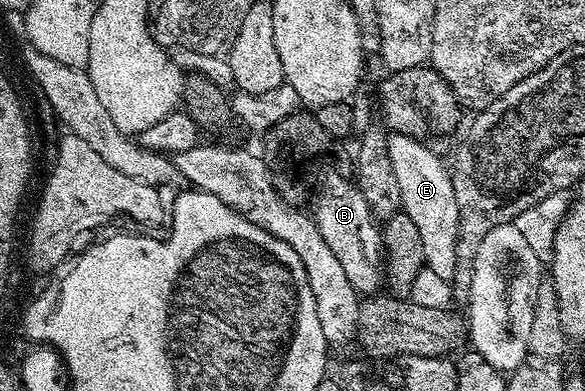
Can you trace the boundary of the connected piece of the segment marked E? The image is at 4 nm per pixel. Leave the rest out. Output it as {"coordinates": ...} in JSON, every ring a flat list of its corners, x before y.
{"coordinates":[[389,135,391,166,395,168,395,178,399,181,401,210,415,221,419,228,419,238,423,240,425,266,439,273,439,277,452,280,457,267,455,245,459,233,459,205,455,205,455,189,452,174,441,164,436,153,420,143,421,139,412,135]]}

